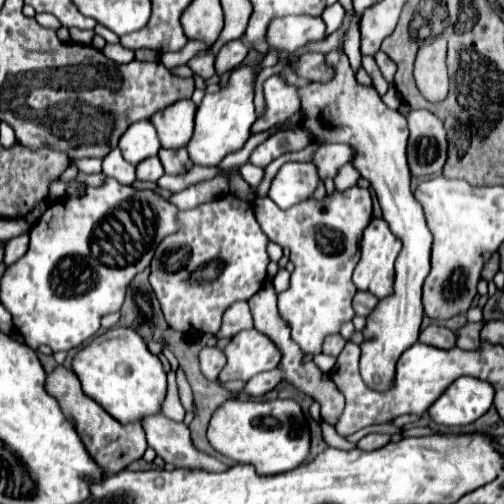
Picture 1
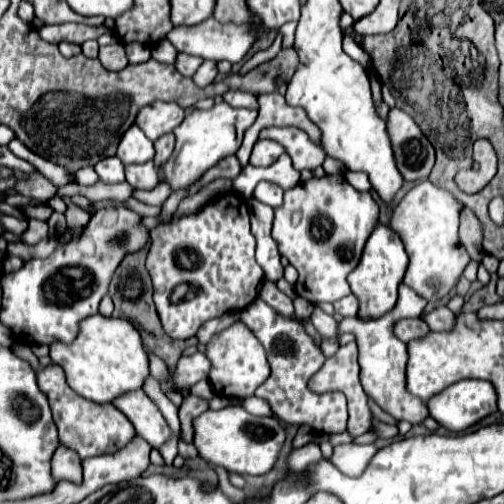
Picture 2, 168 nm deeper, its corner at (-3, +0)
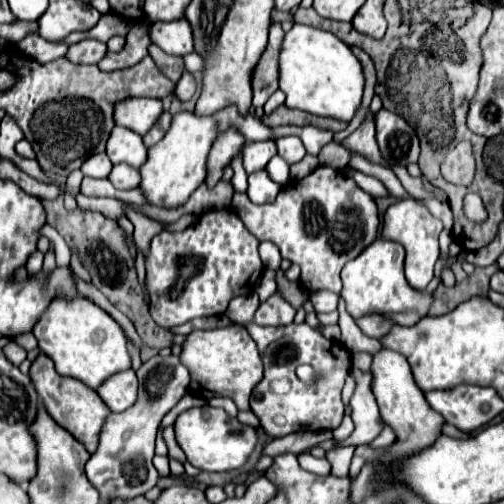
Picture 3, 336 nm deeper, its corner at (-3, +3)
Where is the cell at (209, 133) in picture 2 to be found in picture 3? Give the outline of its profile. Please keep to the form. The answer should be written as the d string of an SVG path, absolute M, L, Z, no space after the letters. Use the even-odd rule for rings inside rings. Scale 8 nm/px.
M225 108L211 118L199 118L193 112L179 112L173 116L171 126L169 126L167 134L163 136L163 140L159 140L159 144L155 144L147 150L147 162L139 168L139 172L141 172L139 188L145 196L145 200L151 206L159 206L159 208L183 206L187 202L187 198L191 196L191 192L205 180L205 162L207 162L211 142L215 140L215 136L221 130L227 130L231 126L239 128L241 134L247 138L247 142L277 140L285 134L295 134L301 138L303 146L307 148L307 154L313 154L313 156L317 156L317 152L333 140L333 132L319 130L315 126L279 126L279 128L275 128L275 132L271 132L271 128L263 126L259 122L259 118L255 118L253 114L239 116L237 108Z

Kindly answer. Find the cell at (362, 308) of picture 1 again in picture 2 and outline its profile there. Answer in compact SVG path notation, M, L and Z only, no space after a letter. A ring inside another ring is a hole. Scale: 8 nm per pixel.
M349 295L345 299L341 299L339 303L335 303L335 311L341 315L341 317L353 317L357 311L359 311L359 301L355 295Z

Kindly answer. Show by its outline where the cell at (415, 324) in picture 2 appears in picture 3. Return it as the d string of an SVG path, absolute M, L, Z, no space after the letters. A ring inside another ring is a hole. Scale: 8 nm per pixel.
M369 314L369 316L361 316L359 320L355 320L355 324L361 328L363 334L371 336L371 338L381 338L389 332L389 328L393 326L391 320L385 320L379 314Z

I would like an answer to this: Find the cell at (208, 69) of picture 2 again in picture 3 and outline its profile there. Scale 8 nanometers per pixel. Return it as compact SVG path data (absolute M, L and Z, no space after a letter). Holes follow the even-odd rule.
M183 74L175 86L175 98L181 102L187 102L193 98L195 90L197 90L197 86L195 86L195 80L191 78L191 74Z

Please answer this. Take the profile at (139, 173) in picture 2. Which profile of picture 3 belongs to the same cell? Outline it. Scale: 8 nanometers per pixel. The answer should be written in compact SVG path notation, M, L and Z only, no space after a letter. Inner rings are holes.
M117 164L113 166L111 174L107 176L111 180L111 184L117 188L117 190L131 190L131 188L137 188L139 186L139 172L127 164Z

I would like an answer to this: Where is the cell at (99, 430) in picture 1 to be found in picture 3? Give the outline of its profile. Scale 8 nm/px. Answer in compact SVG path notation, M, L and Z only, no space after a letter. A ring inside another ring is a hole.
M39 354L29 370L31 382L43 402L43 406L47 408L47 412L51 414L51 418L63 426L65 430L69 430L79 442L83 442L87 446L87 450L93 454L97 448L97 438L99 438L99 428L103 426L105 416L109 414L109 408L103 404L103 400L99 398L99 394L95 390L91 390L89 386L85 386L83 382L69 378L69 376L59 376L55 372L53 362L45 356Z

